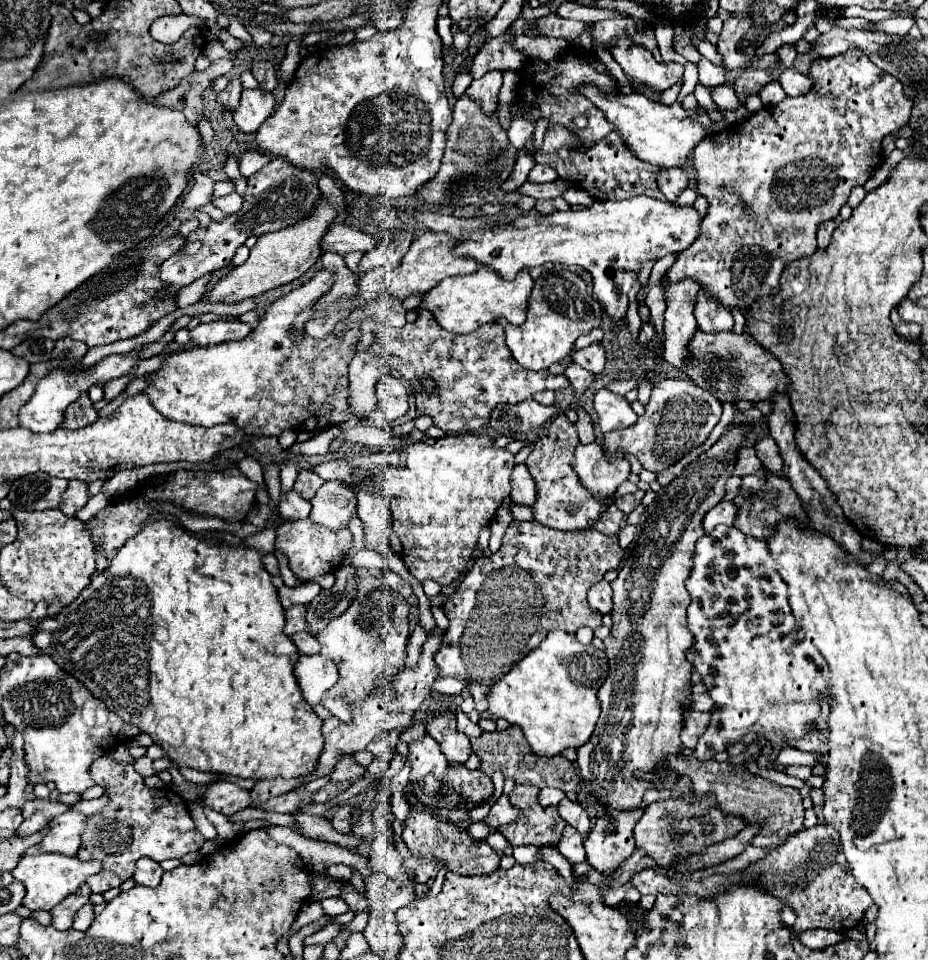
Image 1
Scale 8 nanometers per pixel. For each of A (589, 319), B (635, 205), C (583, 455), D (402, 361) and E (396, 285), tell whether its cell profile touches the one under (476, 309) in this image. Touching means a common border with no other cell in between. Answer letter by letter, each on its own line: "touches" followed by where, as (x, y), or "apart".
A: touches (526, 310)
B: touches (499, 273)
C: apart
D: touches (451, 331)
E: touches (450, 276)

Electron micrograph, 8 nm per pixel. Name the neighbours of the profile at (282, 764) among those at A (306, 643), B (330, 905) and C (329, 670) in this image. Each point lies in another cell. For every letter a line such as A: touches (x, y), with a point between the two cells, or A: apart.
A: touches (294, 645)
B: apart
C: touches (298, 683)

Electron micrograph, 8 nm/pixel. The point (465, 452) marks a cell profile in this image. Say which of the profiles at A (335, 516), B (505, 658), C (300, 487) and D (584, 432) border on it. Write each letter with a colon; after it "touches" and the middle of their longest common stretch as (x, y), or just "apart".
A: touches (342, 483)
B: touches (465, 573)
C: touches (315, 472)
D: apart

